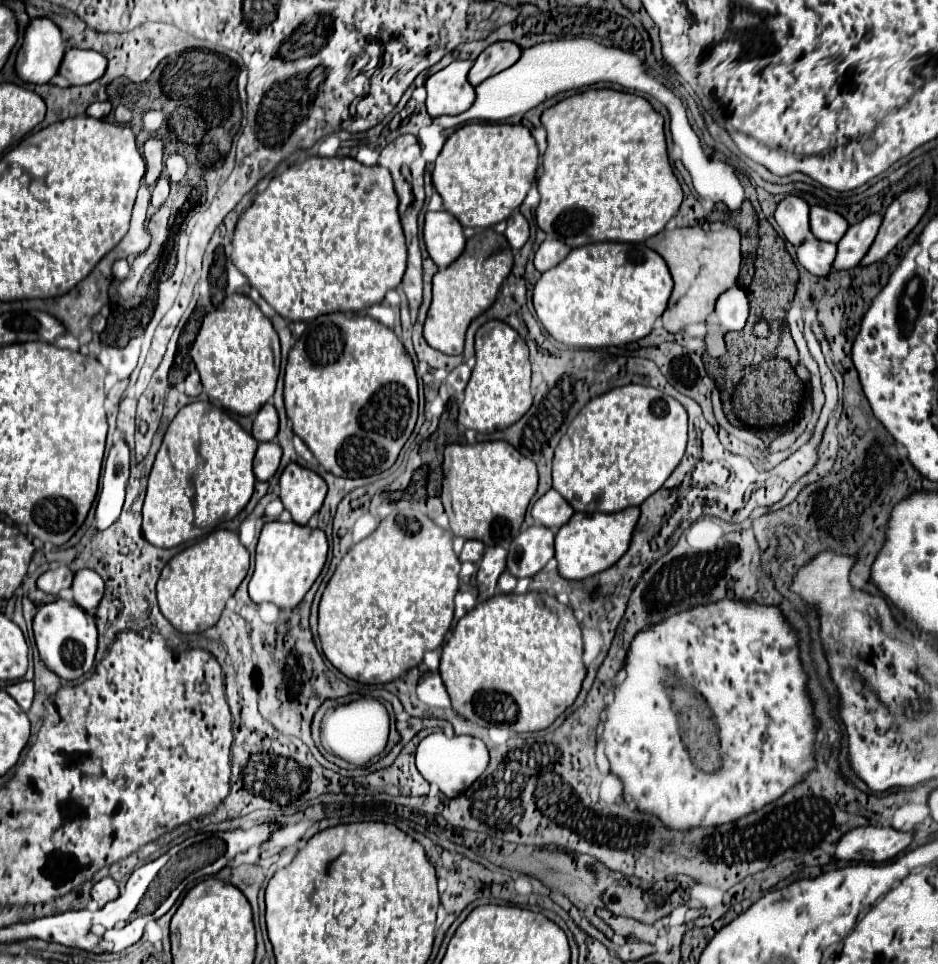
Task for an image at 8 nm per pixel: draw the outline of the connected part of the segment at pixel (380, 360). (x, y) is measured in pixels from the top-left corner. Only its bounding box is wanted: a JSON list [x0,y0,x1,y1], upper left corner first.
[285,314,419,478]

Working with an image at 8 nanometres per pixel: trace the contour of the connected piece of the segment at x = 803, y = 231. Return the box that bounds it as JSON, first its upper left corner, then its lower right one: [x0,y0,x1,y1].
[775,196,813,246]

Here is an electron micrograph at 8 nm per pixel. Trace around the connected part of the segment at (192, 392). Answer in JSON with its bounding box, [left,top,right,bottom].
[185,370,203,398]

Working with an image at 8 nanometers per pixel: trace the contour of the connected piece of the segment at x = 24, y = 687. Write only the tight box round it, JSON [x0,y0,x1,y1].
[7,680,33,712]

